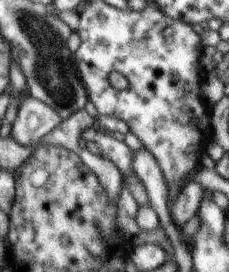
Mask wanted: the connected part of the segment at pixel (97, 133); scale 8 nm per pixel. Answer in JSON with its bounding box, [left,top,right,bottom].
[81,126,133,178]

